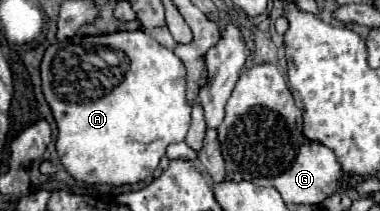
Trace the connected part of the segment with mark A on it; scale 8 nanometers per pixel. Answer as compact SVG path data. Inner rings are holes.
M119 30L101 36L73 36L47 46L41 64L43 94L59 130L57 154L75 180L111 186L145 180L165 156L167 146L185 140L193 110L187 100L185 64L147 32ZM91 48L103 48L103 52L95 54Z

